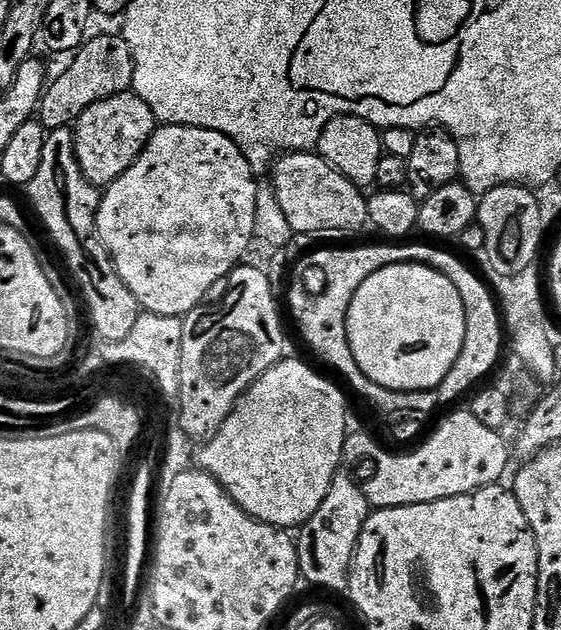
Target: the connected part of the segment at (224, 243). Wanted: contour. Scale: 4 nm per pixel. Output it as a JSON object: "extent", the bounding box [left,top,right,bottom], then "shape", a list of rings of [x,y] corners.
{"extent":[95,124,260,317],"shape":[[[165,124],[156,127],[155,133],[149,138],[145,150],[102,193],[99,202],[99,212],[96,215],[95,228],[99,232],[99,241],[107,248],[111,260],[115,264],[115,272],[129,286],[129,290],[139,300],[140,309],[146,310],[153,315],[184,317],[194,308],[200,307],[216,291],[217,286],[223,281],[231,271],[240,263],[239,260],[247,252],[251,240],[256,239],[255,222],[260,215],[259,212],[259,184],[255,181],[256,169],[247,160],[247,153],[236,146],[231,139],[217,130],[205,130],[204,128],[194,128],[193,126],[181,126],[180,124]]]}

